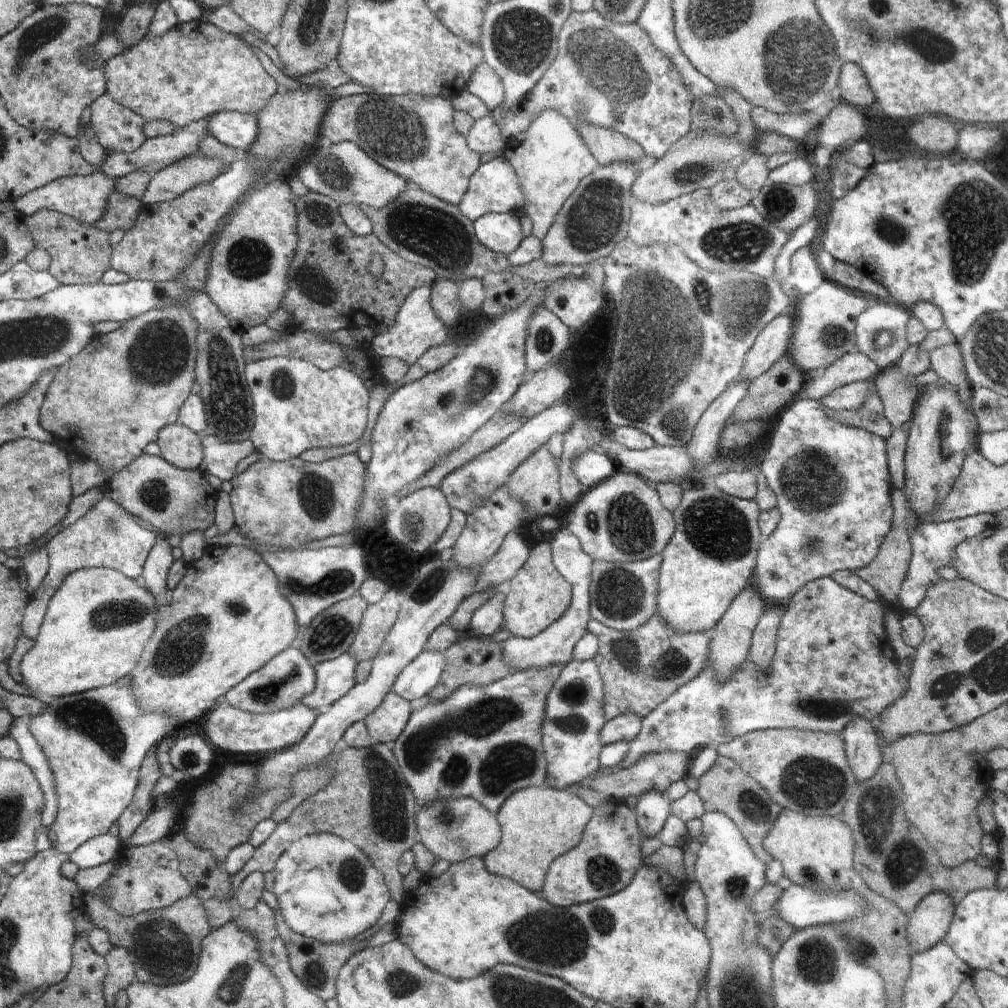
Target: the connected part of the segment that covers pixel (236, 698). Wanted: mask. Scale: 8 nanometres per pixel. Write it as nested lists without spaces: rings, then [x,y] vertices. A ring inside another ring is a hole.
[[[298,645],[290,646],[226,692],[226,705],[251,713],[277,711],[288,708],[303,696],[310,694],[314,690],[315,682],[316,673],[313,666]]]

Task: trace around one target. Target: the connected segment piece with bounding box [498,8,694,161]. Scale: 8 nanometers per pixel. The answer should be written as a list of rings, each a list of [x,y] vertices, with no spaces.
[[[593,8],[590,11],[578,12],[572,11],[570,16],[564,22],[561,31],[559,32],[559,45],[556,58],[554,62],[548,67],[548,70],[543,74],[543,77],[536,83],[536,86],[530,90],[528,94],[525,94],[523,100],[517,105],[514,105],[509,111],[507,111],[501,118],[501,122],[498,124],[501,130],[501,135],[507,141],[514,140],[514,138],[520,136],[523,132],[528,130],[532,119],[544,109],[554,109],[560,111],[565,117],[569,118],[569,121],[575,126],[576,121],[588,121],[589,123],[600,125],[601,127],[611,128],[612,130],[621,132],[624,136],[635,140],[645,152],[646,155],[655,158],[657,161],[665,155],[665,152],[676,142],[681,139],[690,128],[690,108],[693,103],[692,93],[683,81],[682,75],[677,71],[674,66],[673,60],[670,60],[666,53],[663,53],[659,48],[654,46],[651,38],[647,35],[647,32],[638,23],[630,24],[618,24],[603,16],[600,16]]]

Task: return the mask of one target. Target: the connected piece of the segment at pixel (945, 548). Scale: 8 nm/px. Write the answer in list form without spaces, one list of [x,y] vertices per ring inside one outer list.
[[[984,513],[951,521],[919,523],[913,528],[911,532],[912,556],[906,576],[900,583],[897,596],[898,601],[902,605],[902,610],[912,612],[914,608],[918,608],[918,605],[922,604],[929,588],[942,580],[939,571],[944,567],[953,567],[956,547],[963,540],[982,534],[988,527],[996,526],[995,516],[990,513]]]

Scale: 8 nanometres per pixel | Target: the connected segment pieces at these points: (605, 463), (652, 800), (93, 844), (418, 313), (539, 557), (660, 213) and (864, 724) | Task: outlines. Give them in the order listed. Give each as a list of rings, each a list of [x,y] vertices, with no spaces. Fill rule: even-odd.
[[[590,448],[573,462],[576,478],[589,489],[610,478],[619,468],[604,453]]]
[[[646,791],[637,798],[634,812],[644,837],[654,837],[662,830],[669,811],[669,800],[658,791]]]
[[[105,835],[94,837],[81,844],[68,855],[70,862],[74,862],[80,869],[91,869],[114,859],[120,846],[120,838]]]
[[[421,286],[414,289],[399,308],[395,323],[384,333],[374,335],[371,340],[370,351],[374,355],[395,356],[404,360],[409,366],[414,364],[430,347],[448,342],[446,326],[438,318],[437,312],[431,305],[431,286]]]
[[[541,542],[531,549],[524,566],[508,583],[505,595],[503,626],[516,637],[532,638],[566,612],[572,600],[571,584],[555,569],[549,542]]]
[[[696,189],[655,205],[635,200],[627,236],[641,247],[656,242],[678,245],[690,260],[711,273],[734,269],[767,279],[775,277],[774,261],[790,238],[787,232],[764,219],[752,205],[721,209],[712,200],[710,189]]]
[[[862,717],[849,719],[849,723],[837,735],[844,741],[845,755],[854,776],[859,782],[872,778],[883,763],[879,749],[880,738],[875,731],[874,723]]]

